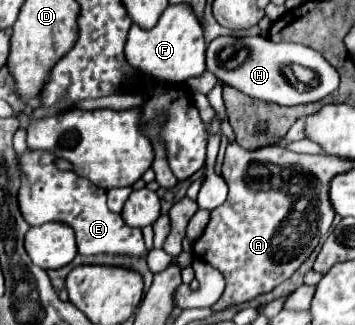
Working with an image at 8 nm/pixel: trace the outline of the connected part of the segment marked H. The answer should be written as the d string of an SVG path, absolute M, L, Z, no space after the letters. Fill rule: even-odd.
M219 36L207 46L207 70L217 76L227 86L241 90L247 96L253 96L263 102L279 104L279 106L297 106L297 104L311 104L319 102L329 96L339 86L337 70L319 54L303 44L293 42L271 42L265 36L251 36L251 38L233 38L233 36ZM241 46L247 50L247 58L241 60ZM287 64L301 64L313 70L319 78L319 86L307 92L299 92L293 88L287 78L281 74L281 68Z

